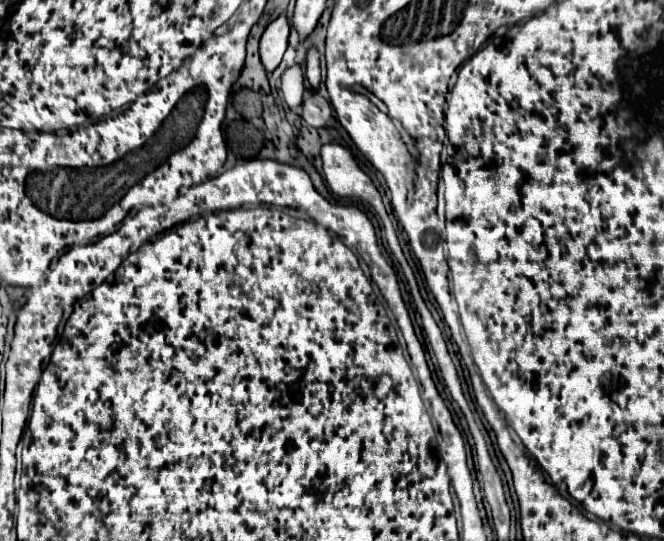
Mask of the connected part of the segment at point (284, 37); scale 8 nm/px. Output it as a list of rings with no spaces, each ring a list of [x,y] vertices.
[[[280,15],[266,27],[260,39],[260,57],[266,71],[274,71],[280,65],[288,45],[288,35],[290,35],[290,25],[286,15]]]

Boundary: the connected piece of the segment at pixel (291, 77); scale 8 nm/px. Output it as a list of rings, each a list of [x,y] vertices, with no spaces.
[[[298,65],[288,67],[282,75],[282,93],[288,103],[288,107],[302,105],[302,93],[304,93],[304,73]]]

